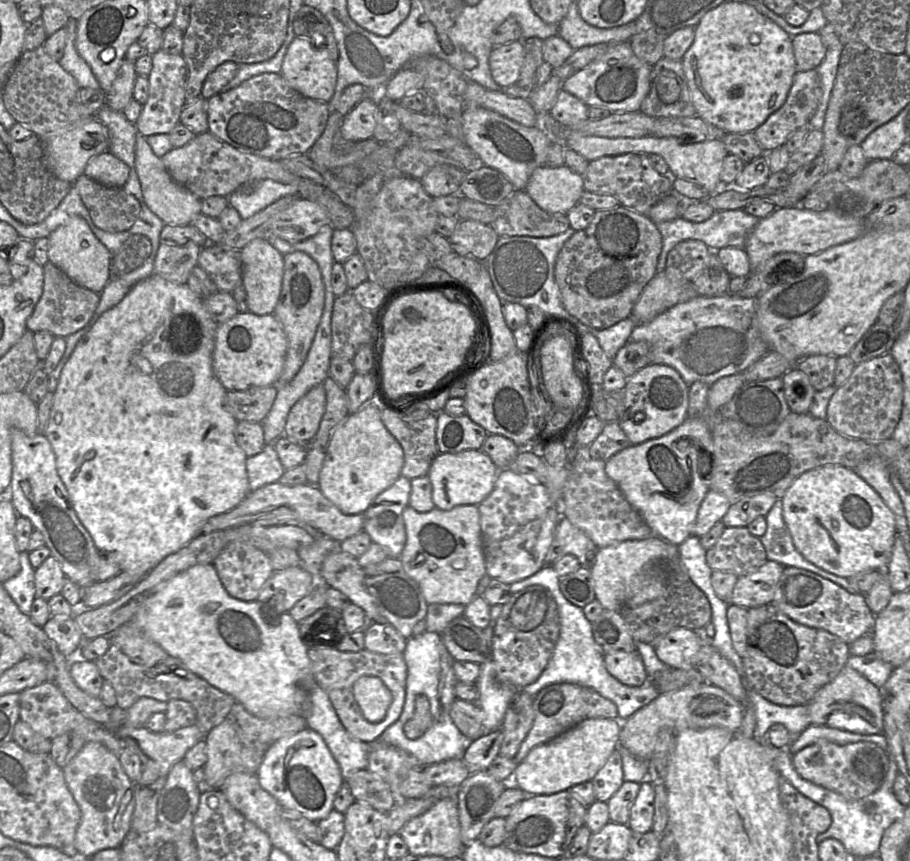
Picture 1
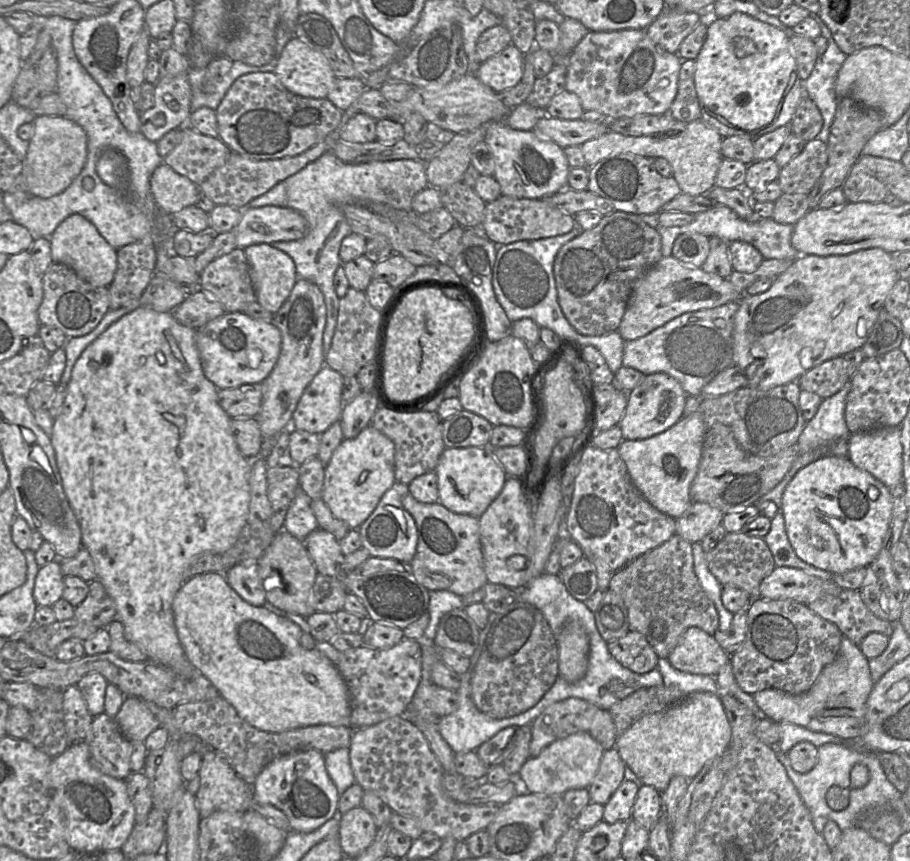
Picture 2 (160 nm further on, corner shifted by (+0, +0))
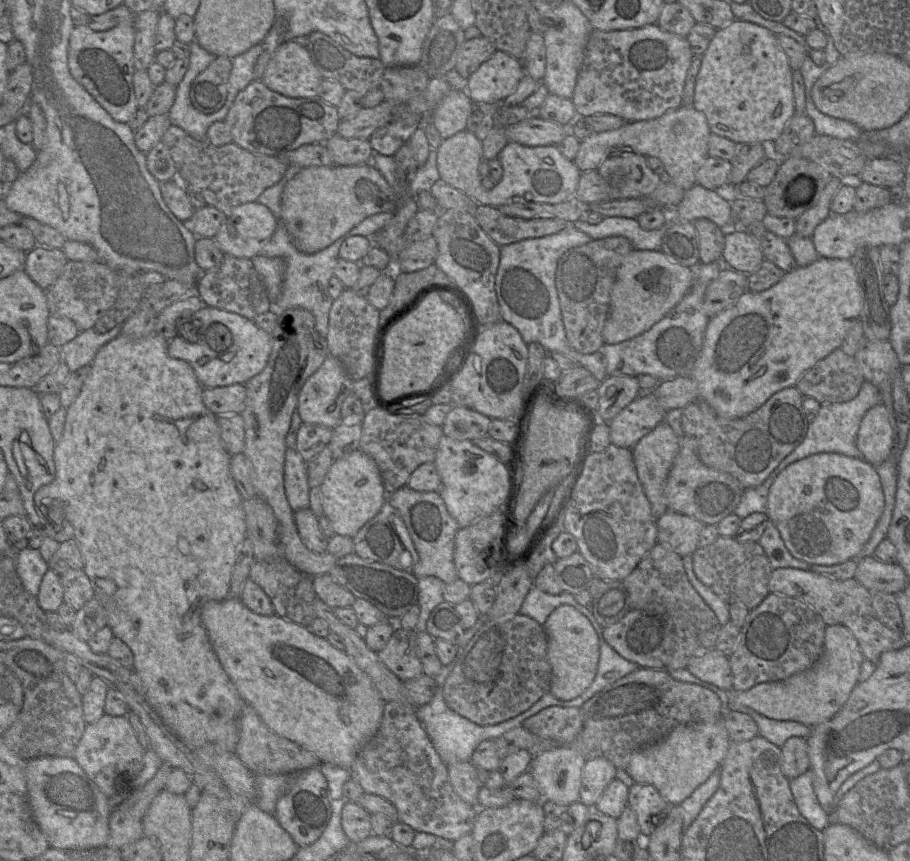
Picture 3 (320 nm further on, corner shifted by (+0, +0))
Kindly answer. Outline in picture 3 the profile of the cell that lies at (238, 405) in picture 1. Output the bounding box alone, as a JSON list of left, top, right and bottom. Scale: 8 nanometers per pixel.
[202,384,246,416]

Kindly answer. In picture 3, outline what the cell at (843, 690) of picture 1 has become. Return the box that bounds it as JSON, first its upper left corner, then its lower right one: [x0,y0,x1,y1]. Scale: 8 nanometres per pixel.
[733,624,864,726]

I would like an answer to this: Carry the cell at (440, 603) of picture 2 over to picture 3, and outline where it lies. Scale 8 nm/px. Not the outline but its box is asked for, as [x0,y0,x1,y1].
[415,576,445,633]

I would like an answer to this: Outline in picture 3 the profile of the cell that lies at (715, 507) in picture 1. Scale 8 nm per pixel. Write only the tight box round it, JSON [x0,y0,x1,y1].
[657,510,705,557]

